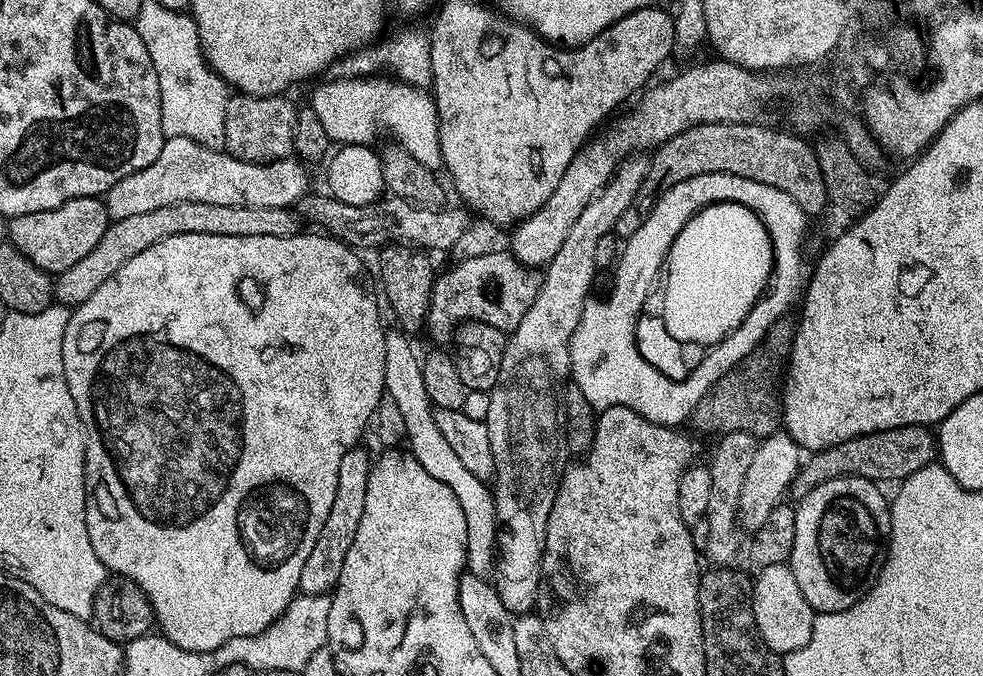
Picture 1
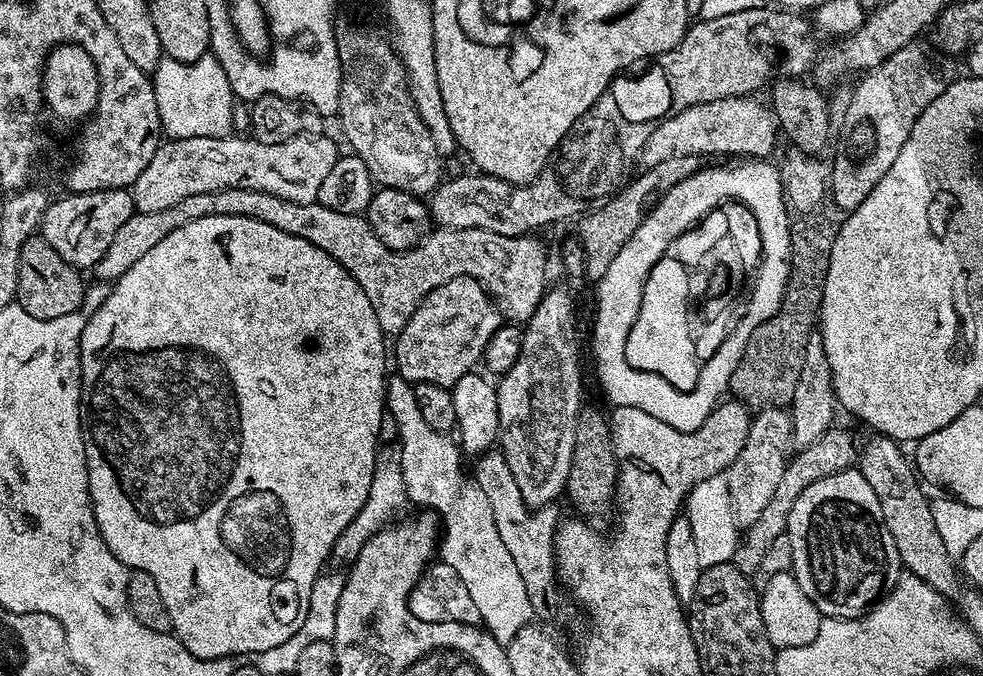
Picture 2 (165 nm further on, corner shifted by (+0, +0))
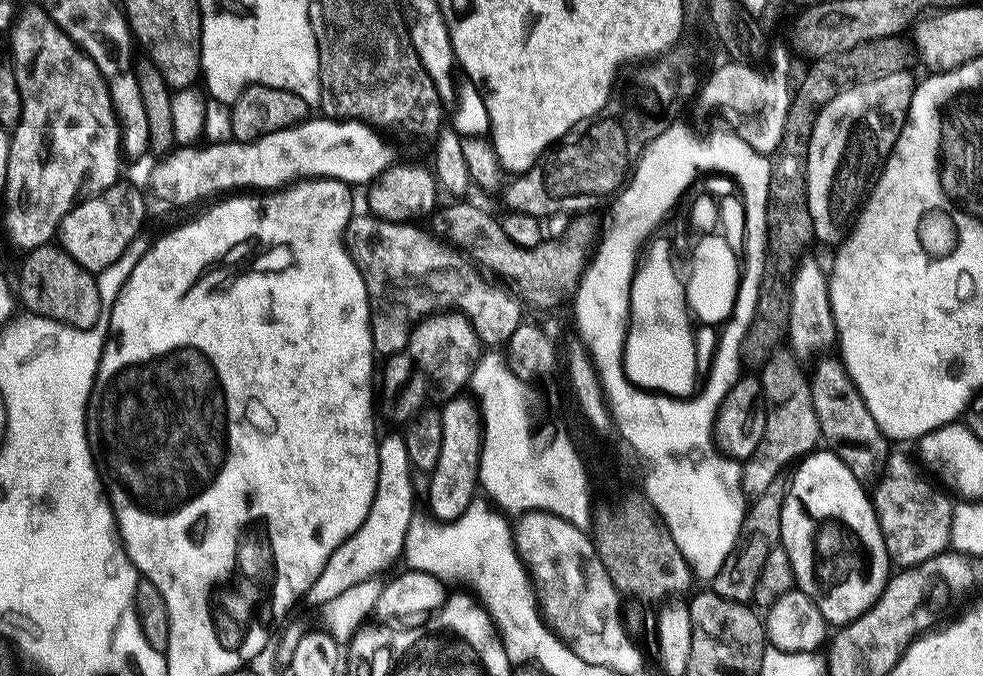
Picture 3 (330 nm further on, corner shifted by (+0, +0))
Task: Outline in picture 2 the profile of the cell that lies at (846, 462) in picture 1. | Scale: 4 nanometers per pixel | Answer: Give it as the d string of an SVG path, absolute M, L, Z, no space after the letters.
M839 426L828 428L826 434L822 434L822 438L818 438L818 442L799 449L784 468L782 479L778 481L778 486L774 489L770 503L762 509L762 514L758 514L758 519L750 527L743 529L742 537L732 555L731 563L735 564L736 568L745 574L759 573L762 558L766 558L766 550L770 550L770 546L774 546L778 537L789 531L787 528L790 527L790 510L798 498L798 494L802 494L802 490L806 490L806 486L818 482L823 476L829 476L835 472L844 472L853 467L857 460L858 440L856 444L855 438L846 429L839 428Z

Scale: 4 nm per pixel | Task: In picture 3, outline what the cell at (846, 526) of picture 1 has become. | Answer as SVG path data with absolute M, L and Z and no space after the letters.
M817 450L803 457L795 465L792 481L787 481L780 542L790 558L790 566L794 566L796 588L815 602L829 625L843 626L854 622L874 606L888 584L890 561L869 493L864 493L860 485L863 484L861 477L855 476L835 451L824 451L828 452Z

